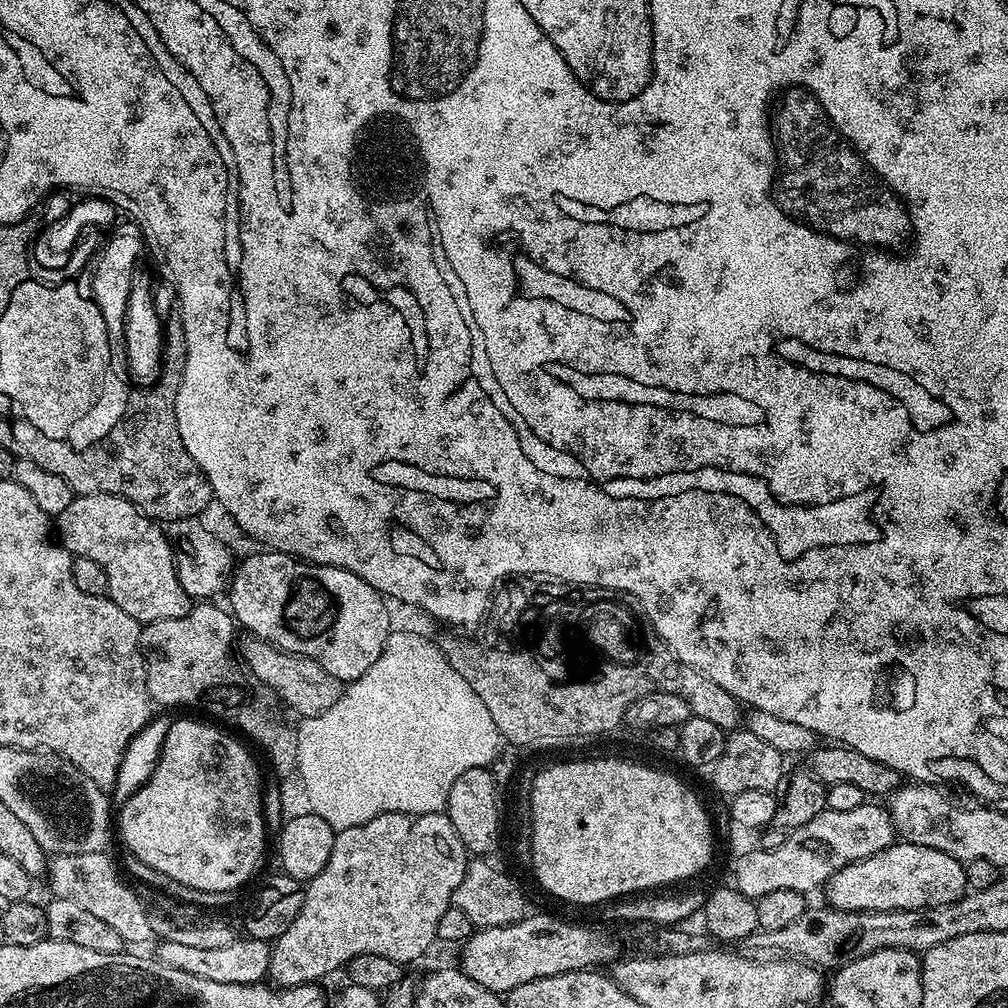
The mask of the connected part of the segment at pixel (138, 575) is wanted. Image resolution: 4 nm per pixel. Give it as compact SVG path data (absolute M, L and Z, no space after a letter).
M105 492L76 496L58 518L58 540L73 557L94 558L106 570L107 597L130 618L147 622L182 618L188 612L190 597L178 582L165 529L126 498Z

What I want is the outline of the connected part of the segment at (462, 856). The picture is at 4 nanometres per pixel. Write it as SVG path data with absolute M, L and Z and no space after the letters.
M444 812L378 814L378 818L370 818L370 822L365 824L339 829L334 838L334 850L330 850L330 862L322 866L322 870L314 879L307 881L302 898L302 910L298 910L298 918L294 918L294 922L290 922L288 929L271 945L272 957L267 979L281 988L293 988L299 984L315 984L323 981L323 976L330 975L335 968L343 969L348 960L358 954L382 954L382 958L394 958L394 962L408 966L411 960L418 959L431 944L437 943L438 918L442 918L442 914L446 914L446 910L452 907L452 895L454 890L458 890L458 882L462 882L466 874L469 859L470 854L462 846L462 838L458 838L458 830L454 830L450 818Z

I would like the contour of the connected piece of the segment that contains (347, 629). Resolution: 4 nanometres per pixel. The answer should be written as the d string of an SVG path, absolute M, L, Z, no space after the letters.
M256 551L235 565L226 592L235 623L282 652L313 659L340 681L362 678L394 631L385 597L345 568L298 562L284 552Z

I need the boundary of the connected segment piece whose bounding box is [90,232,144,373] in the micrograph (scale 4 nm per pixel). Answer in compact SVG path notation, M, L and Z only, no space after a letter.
M126 232L116 235L112 239L109 237L95 257L90 270L90 273L92 272L92 292L90 291L90 296L98 306L103 321L106 322L107 336L110 338L111 365L118 373L125 373L128 366L124 338L126 303L130 294L133 274L138 267L138 256L142 246L144 247L143 239L137 233L134 234Z

